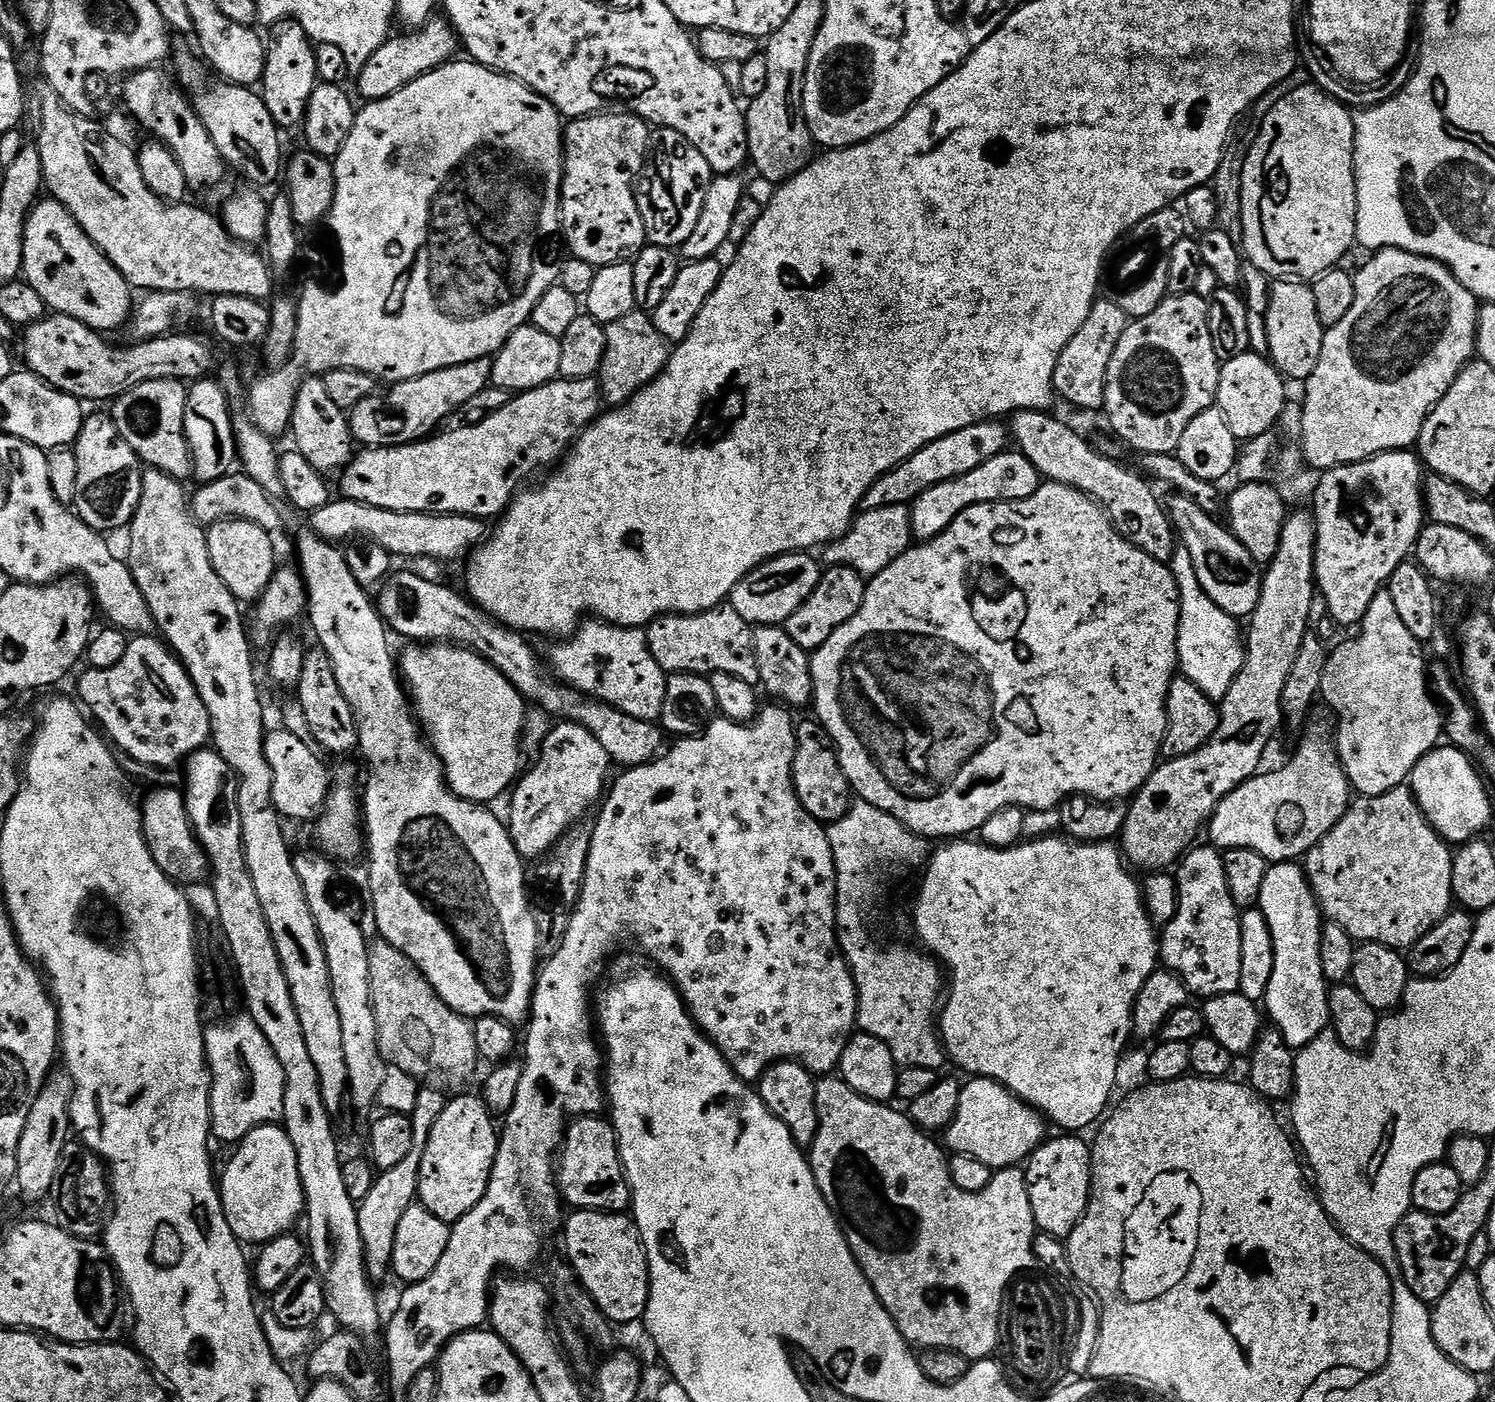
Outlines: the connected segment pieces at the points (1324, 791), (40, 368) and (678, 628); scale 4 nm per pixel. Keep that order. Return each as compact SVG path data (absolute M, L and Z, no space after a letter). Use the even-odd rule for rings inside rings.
M1312 732L1297 746L1296 753L1289 758L1288 764L1282 765L1277 772L1261 771L1259 774L1253 776L1252 779L1247 780L1242 786L1235 788L1226 799L1220 801L1220 804L1216 808L1216 813L1212 815L1211 821L1207 825L1206 832L1212 835L1211 843L1221 850L1245 848L1246 850L1254 850L1258 854L1262 854L1262 858L1266 858L1269 862L1296 862L1301 858L1307 857L1308 851L1347 814L1350 807L1350 795L1348 796L1348 792L1350 793L1348 776L1344 773L1344 767L1340 764L1340 757L1337 749L1334 747L1333 741L1329 739L1329 737L1327 740L1326 737L1319 736L1318 733Z
M46 314L44 317L33 324L27 325L22 332L22 340L24 336L24 360L28 371L37 376L38 379L42 379L50 387L57 388L58 391L65 392L68 395L76 397L81 402L89 402L88 400L108 400L107 402L115 401L116 397L121 396L123 392L128 388L132 388L136 384L142 382L150 382L151 380L179 380L181 382L195 382L201 378L207 377L208 372L212 368L212 352L199 340L196 336L176 336L177 334L169 334L167 336L155 336L152 340L136 340L128 344L125 348L119 348L116 344L107 344L105 337L96 329L91 328L83 324L78 318L73 316L62 316L59 314Z
M725 602L719 604L717 608L711 608L705 612L696 612L693 616L660 616L657 620L652 621L646 628L648 634L648 645L650 646L650 654L654 654L654 662L658 662L658 666L662 666L665 674L674 672L698 672L701 676L711 677L714 672L721 672L722 674L734 674L734 678L742 678L742 682L756 686L759 685L758 678L758 662L754 658L754 638L752 637L754 628L753 625L747 624L742 618L742 614L738 614L738 610L732 608L731 603Z

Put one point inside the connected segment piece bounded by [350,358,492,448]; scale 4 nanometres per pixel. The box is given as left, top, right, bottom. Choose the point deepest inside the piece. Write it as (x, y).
(413, 409)

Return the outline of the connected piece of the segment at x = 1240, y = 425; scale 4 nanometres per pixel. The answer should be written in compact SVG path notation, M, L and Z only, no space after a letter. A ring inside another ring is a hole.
M1249 350L1238 354L1238 358L1230 358L1221 363L1216 404L1222 410L1237 441L1247 442L1269 435L1275 429L1272 427L1281 423L1290 400L1284 384L1286 385L1285 377L1281 376L1271 359L1259 356L1257 352Z

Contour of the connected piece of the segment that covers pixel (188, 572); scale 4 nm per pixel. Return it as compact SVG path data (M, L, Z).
M148 470L142 476L142 491L140 493L140 505L136 511L136 516L132 519L130 527L127 529L128 535L128 556L126 563L128 569L134 574L134 582L138 582L138 590L142 590L142 598L150 606L150 614L154 618L157 629L162 633L163 639L169 648L180 657L181 664L188 670L188 677L194 682L196 692L202 698L206 710L212 719L212 734L210 744L215 751L219 752L220 757L230 766L230 770L236 775L236 785L238 786L238 814L242 814L242 842L244 843L244 857L246 866L250 870L250 878L254 878L254 890L258 890L258 902L262 902L262 914L266 914L266 922L270 926L270 934L274 938L274 946L278 950L278 958L282 962L282 970L286 974L286 982L290 986L290 994L294 998L294 1010L298 1010L298 1022L302 1026L302 1035L306 1037L306 1050L310 1050L310 1059L314 1061L314 1066L318 1069L318 1082L322 1086L322 1102L326 1102L326 1110L333 1114L339 1113L338 1110L343 1104L346 1104L346 1093L348 1091L348 1071L346 1070L346 1053L342 1051L342 1021L338 1019L338 1006L334 1006L334 994L330 986L330 970L326 966L326 954L318 934L318 926L314 922L314 914L310 914L310 902L302 890L302 878L298 878L296 861L293 852L288 850L288 840L284 837L284 828L282 817L279 810L274 806L274 786L272 785L272 771L270 762L266 762L264 753L264 737L266 727L264 728L264 704L260 701L260 688L256 685L256 668L252 665L252 652L254 645L250 639L249 629L246 627L246 616L240 613L242 608L241 601L236 599L236 595L228 589L218 578L214 566L210 562L210 550L208 549L208 533L205 525L196 521L190 507L190 496L186 491L185 485L172 476L167 476L165 472Z

